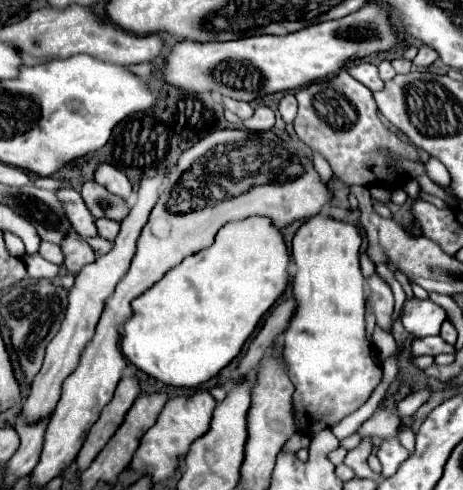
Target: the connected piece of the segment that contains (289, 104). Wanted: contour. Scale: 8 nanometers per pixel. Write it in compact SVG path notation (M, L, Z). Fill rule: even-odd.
M286 94L286 96L280 100L280 104L278 104L278 112L280 112L280 116L282 116L282 120L284 120L286 124L294 120L296 110L298 110L298 102L296 102L294 94Z

